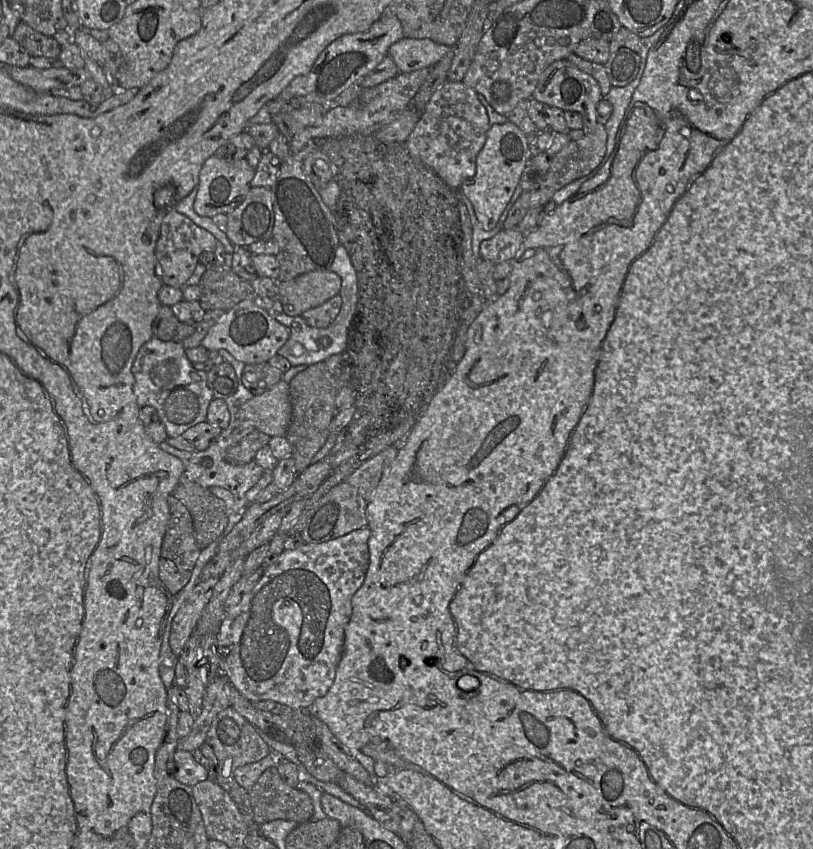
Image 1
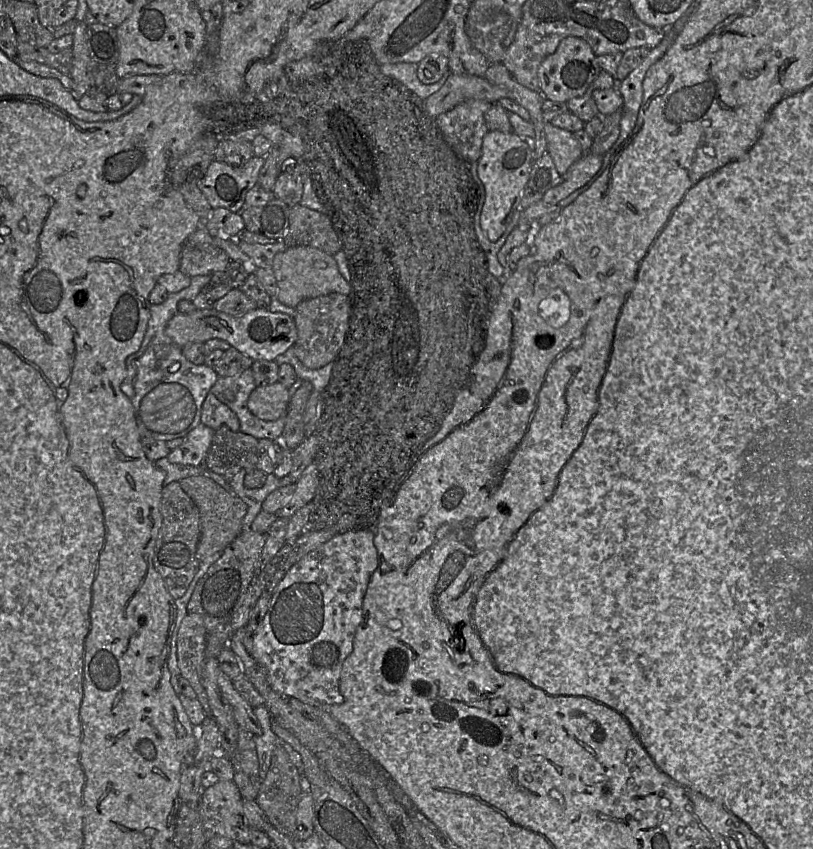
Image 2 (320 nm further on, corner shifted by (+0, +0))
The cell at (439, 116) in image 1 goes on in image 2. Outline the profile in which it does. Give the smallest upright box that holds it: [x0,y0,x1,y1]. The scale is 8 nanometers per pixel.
[435,100,493,162]

